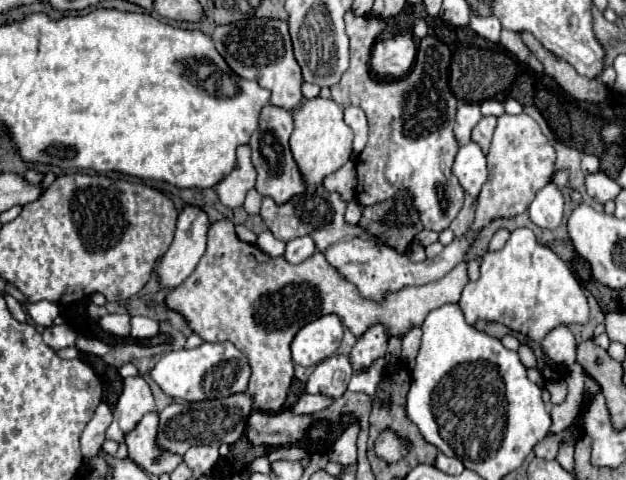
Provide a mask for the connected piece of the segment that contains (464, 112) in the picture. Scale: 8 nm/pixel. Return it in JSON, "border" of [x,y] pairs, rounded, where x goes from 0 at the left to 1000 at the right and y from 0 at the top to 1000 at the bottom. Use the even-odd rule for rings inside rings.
{"border":[[[736,215],[730,223],[730,248],[727,248],[727,285],[733,302],[743,302],[752,290],[756,265],[768,252],[768,231],[762,215]]]}

